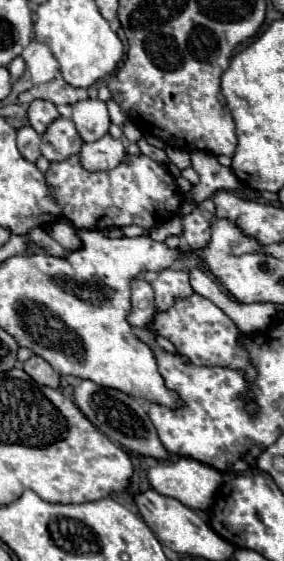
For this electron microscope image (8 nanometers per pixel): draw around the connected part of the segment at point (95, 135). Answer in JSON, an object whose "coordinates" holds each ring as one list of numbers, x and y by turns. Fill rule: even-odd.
{"coordinates":[[82,100,72,108,72,122,76,124,76,130,84,142,94,142,108,134,110,116,102,100]]}

